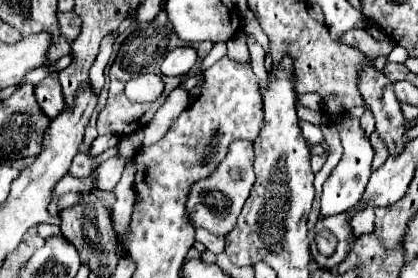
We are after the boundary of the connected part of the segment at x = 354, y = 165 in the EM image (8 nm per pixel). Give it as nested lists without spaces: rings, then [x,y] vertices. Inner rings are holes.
[[[351,113],[341,115],[337,119],[337,129],[339,129],[341,143],[343,143],[343,157],[337,163],[337,167],[331,171],[327,181],[323,183],[321,215],[325,215],[325,217],[339,215],[339,213],[351,209],[357,203],[357,199],[361,199],[361,195],[365,193],[365,185],[369,181],[369,175],[371,175],[371,161],[373,161],[373,155],[375,155],[375,151],[369,143],[369,137],[363,131],[363,127],[359,125],[357,117],[353,117]]]

